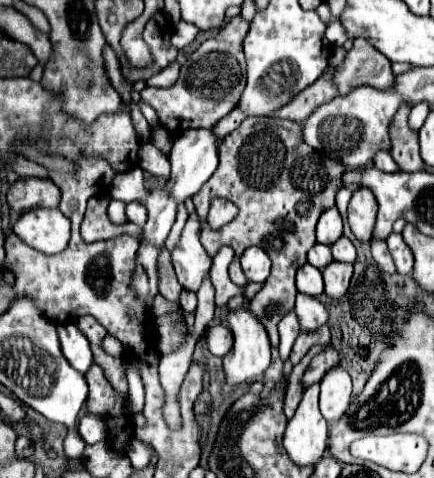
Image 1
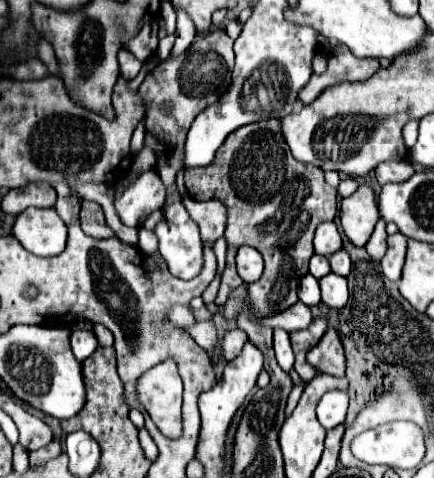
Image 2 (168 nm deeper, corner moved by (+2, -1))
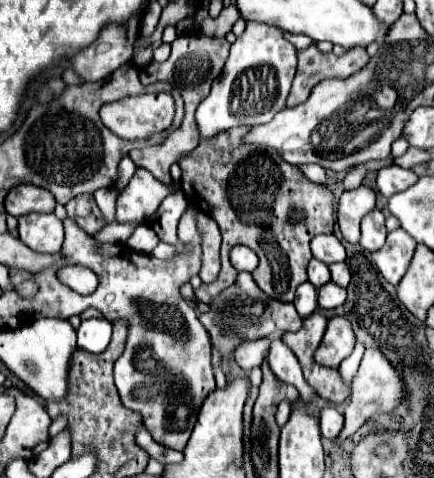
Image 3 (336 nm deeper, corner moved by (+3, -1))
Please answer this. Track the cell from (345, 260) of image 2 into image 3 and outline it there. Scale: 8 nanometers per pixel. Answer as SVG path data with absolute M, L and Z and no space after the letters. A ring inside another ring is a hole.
M333 263L333 265L329 265L329 271L331 271L331 281L335 281L341 287L349 285L351 275L349 275L347 263Z

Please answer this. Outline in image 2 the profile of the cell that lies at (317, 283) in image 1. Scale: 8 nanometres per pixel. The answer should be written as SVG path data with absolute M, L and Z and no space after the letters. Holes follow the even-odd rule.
M312 275L302 277L300 289L298 289L298 297L308 307L314 307L314 305L320 303L320 287L318 287L318 281Z

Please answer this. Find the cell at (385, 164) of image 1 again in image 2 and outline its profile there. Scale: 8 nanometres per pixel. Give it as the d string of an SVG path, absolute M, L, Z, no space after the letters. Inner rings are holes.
M402 159L402 161L386 161L382 165L376 167L376 179L380 185L386 185L386 183L402 183L406 181L408 177L414 175L414 169L412 169L412 163Z

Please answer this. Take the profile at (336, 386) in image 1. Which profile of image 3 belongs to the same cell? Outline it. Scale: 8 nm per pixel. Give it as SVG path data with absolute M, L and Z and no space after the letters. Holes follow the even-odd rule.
M327 405L321 409L321 435L327 439L335 439L337 433L343 429L343 415L335 405Z

